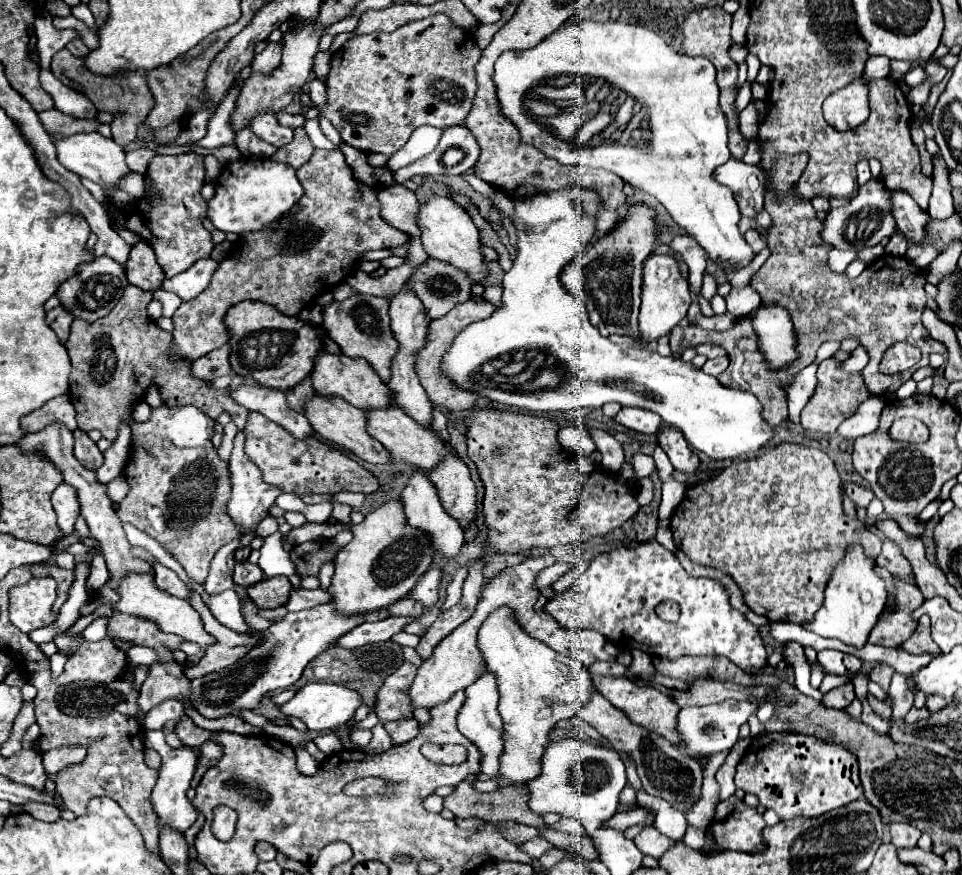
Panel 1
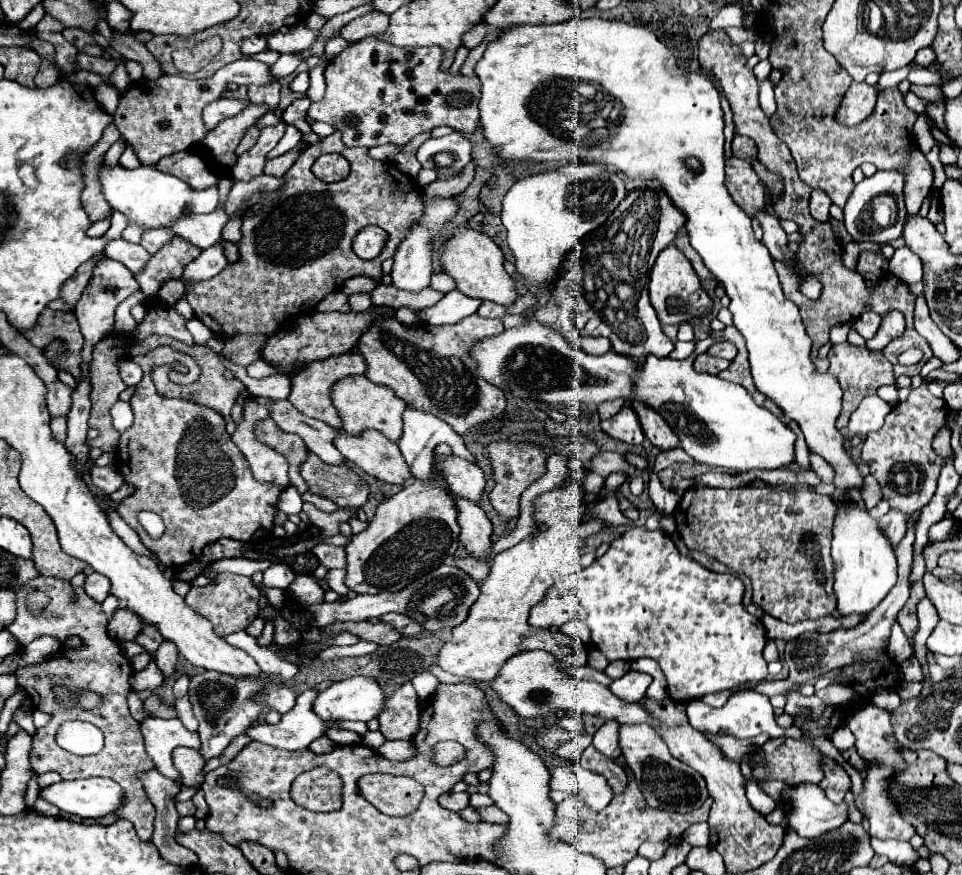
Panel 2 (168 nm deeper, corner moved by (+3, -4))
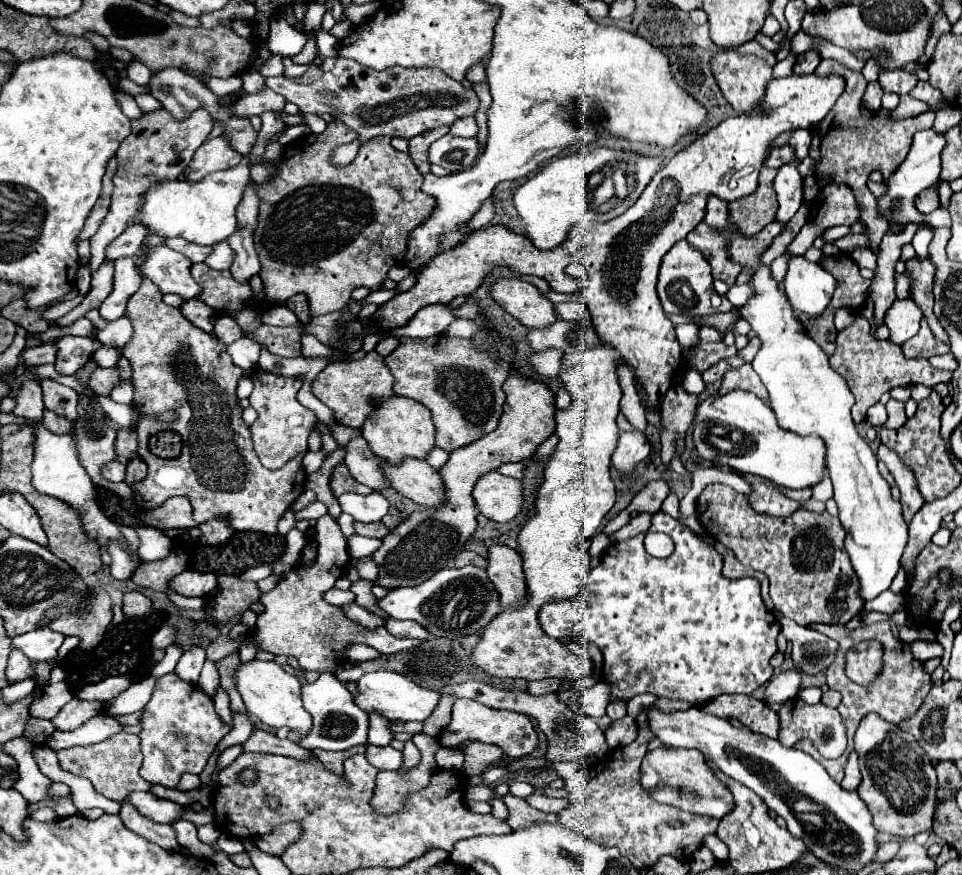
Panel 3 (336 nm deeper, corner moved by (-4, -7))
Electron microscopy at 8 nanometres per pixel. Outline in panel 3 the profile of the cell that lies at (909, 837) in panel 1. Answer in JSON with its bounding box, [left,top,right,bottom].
[855,715,937,837]

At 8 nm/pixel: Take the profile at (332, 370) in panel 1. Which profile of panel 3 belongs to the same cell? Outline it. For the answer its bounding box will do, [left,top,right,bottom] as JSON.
[361,395,435,463]

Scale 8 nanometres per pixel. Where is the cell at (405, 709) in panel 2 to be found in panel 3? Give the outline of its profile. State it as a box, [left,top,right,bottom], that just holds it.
[403,741,421,769]

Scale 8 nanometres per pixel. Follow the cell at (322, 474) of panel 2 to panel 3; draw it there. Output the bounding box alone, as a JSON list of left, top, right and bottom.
[329,463,373,497]

